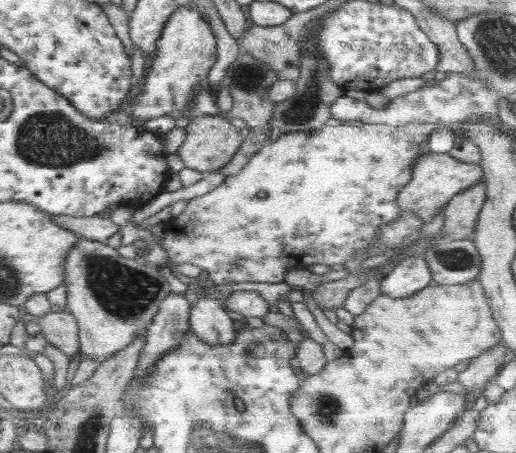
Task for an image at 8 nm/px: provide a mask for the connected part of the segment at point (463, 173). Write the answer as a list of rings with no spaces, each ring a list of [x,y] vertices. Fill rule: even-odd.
[[[424,153],[413,163],[411,169],[413,175],[409,183],[401,188],[397,195],[397,204],[402,211],[411,211],[423,219],[423,224],[432,221],[438,211],[441,211],[449,200],[457,193],[473,187],[484,179],[484,173],[480,164],[465,163],[464,161],[451,157],[448,153]]]

